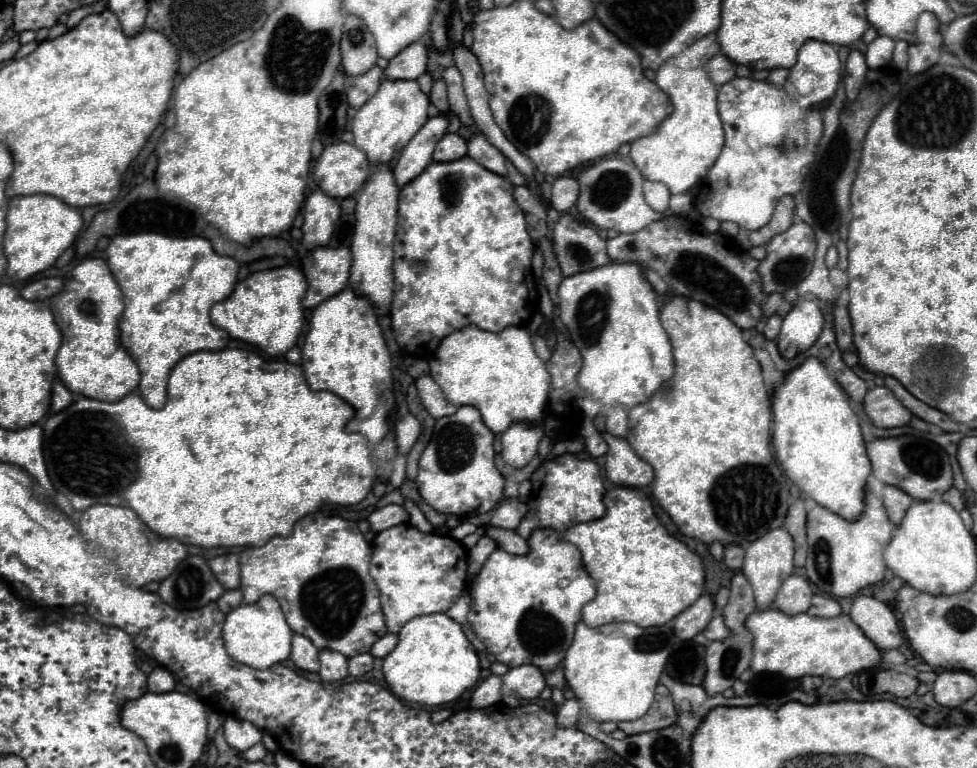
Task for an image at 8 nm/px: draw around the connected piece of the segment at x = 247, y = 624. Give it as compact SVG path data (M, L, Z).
M262 595L252 605L242 603L236 609L232 609L226 615L224 629L222 629L222 637L224 637L224 645L226 645L228 655L234 661L244 663L244 665L254 667L254 669L268 669L274 663L286 661L290 655L292 635L294 635L294 631L286 623L284 611L272 595Z

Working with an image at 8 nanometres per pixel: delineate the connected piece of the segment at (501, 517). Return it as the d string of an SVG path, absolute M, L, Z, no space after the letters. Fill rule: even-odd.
M506 499L496 507L488 525L514 531L518 527L520 519L524 517L524 513L526 513L526 503L520 503L518 499Z

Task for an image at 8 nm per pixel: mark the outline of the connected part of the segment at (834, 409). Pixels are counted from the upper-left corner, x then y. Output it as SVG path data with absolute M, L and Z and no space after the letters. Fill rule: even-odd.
M808 357L802 365L790 369L782 377L770 401L774 415L772 445L788 479L818 505L846 517L848 521L858 519L862 515L870 461L848 395L830 377L822 361Z

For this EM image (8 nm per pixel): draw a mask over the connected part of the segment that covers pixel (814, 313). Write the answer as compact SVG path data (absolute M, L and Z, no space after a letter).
M800 299L782 321L782 329L778 335L780 355L792 359L798 353L806 351L818 339L822 327L824 315L820 305L812 299Z

